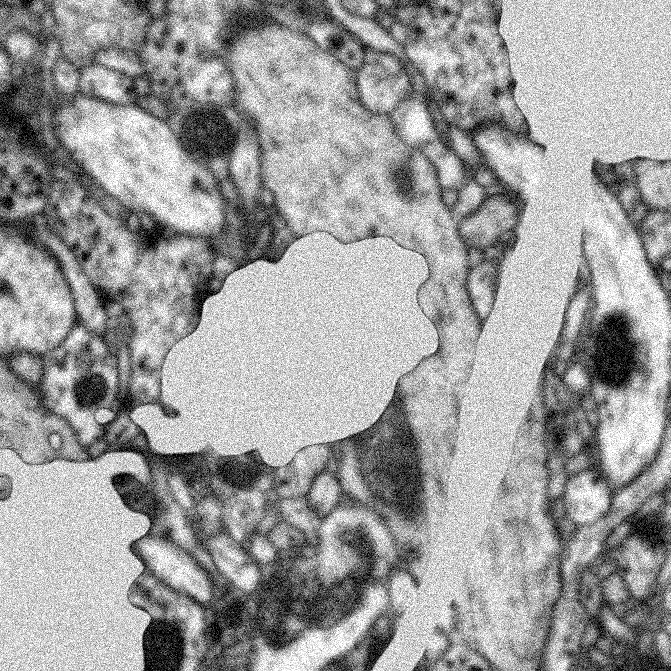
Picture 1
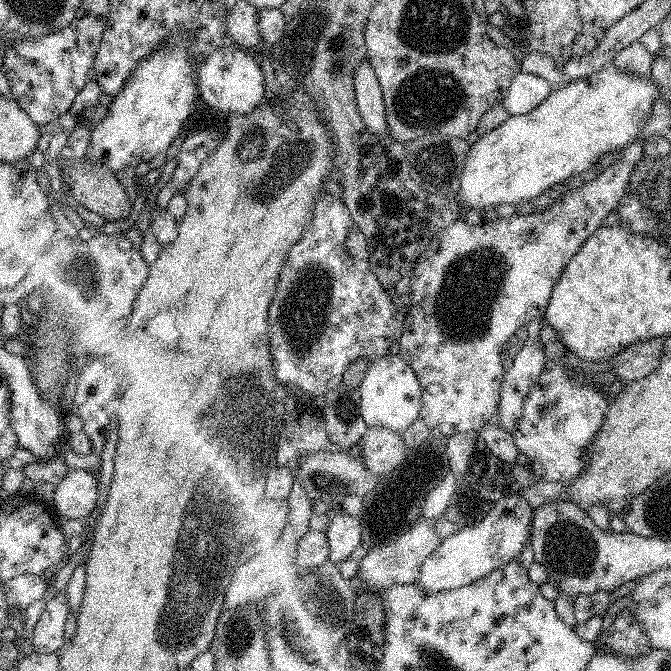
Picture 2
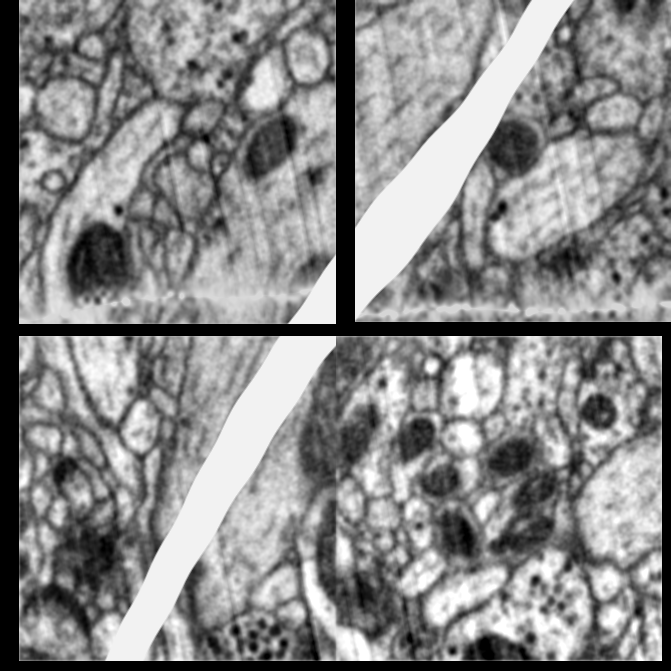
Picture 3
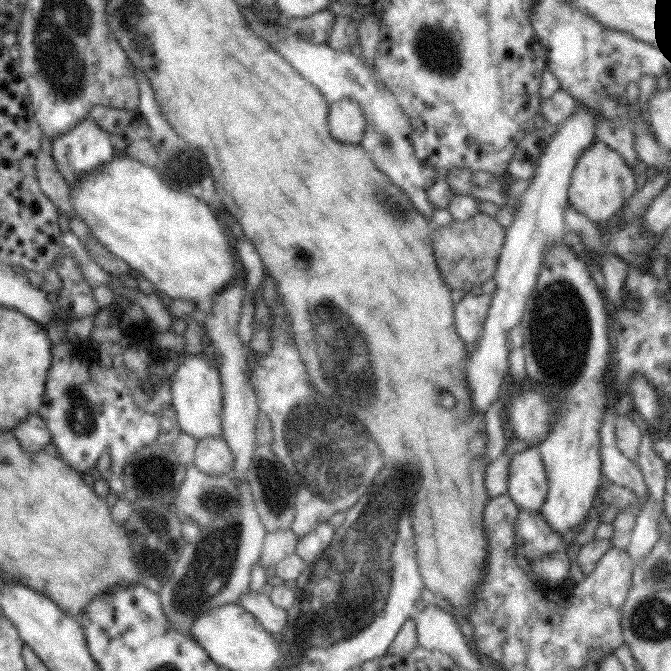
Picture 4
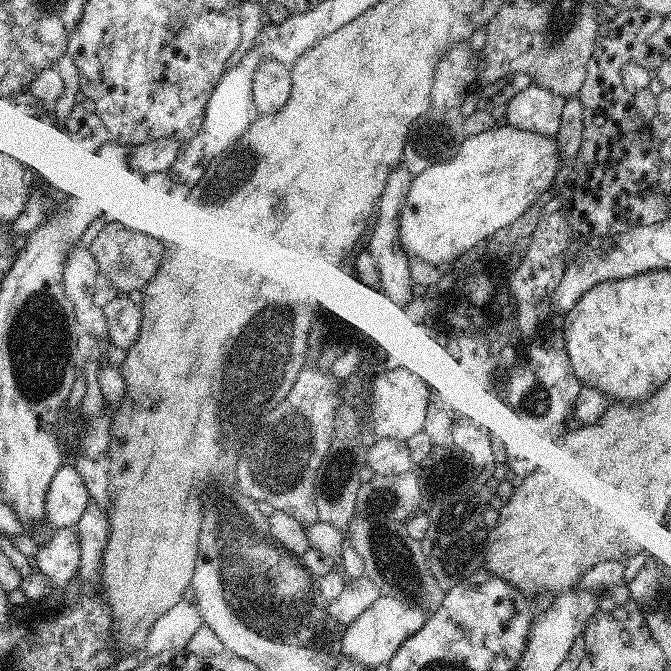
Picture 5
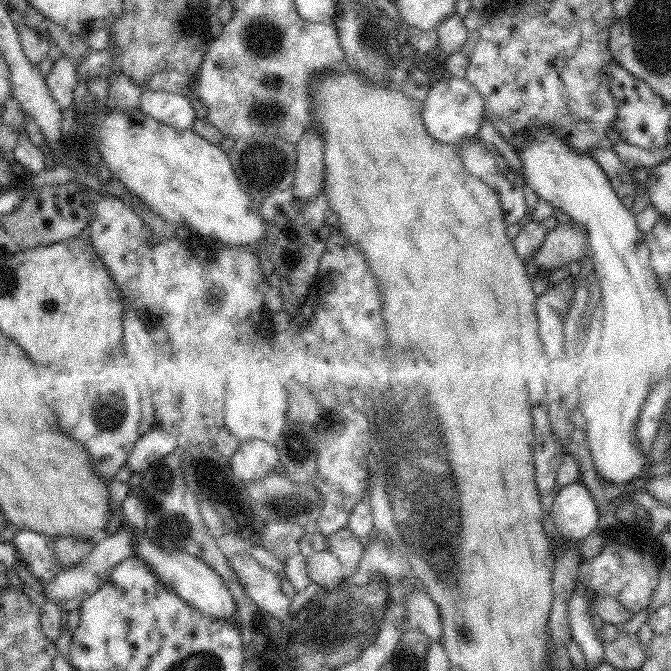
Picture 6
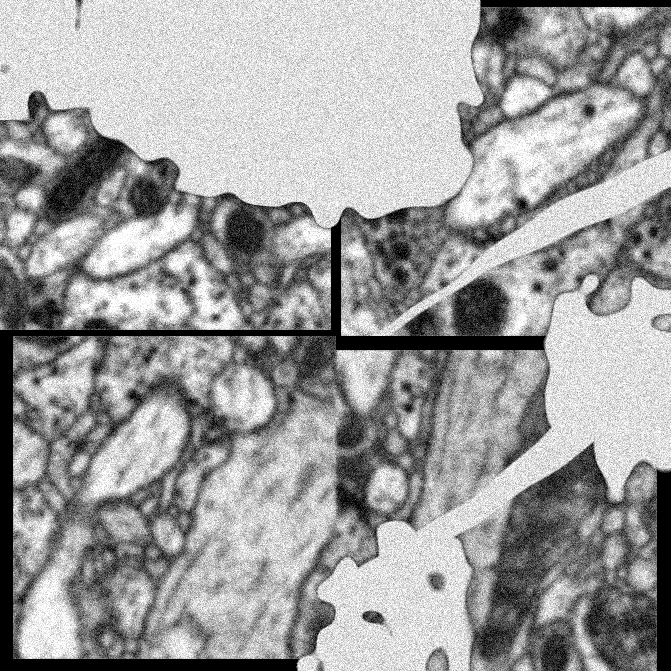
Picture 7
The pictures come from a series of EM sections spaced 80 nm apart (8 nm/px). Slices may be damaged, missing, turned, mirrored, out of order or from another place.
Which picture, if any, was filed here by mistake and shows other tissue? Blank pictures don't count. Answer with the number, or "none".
none

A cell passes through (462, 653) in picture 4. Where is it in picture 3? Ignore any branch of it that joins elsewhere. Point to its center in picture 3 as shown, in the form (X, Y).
(283, 584)

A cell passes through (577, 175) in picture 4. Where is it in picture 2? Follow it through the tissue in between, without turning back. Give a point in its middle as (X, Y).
(0, 127)

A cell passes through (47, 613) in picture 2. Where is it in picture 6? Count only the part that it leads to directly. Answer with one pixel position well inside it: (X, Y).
(579, 625)

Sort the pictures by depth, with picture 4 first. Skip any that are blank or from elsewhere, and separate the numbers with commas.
4, 5, 3, 1, 6, 7, 2

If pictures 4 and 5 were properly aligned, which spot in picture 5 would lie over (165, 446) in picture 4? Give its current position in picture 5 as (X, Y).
(439, 445)

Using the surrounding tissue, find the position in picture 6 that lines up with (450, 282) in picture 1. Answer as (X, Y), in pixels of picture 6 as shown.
(518, 318)

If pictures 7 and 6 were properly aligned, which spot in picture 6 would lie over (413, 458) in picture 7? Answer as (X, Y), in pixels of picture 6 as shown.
(554, 481)

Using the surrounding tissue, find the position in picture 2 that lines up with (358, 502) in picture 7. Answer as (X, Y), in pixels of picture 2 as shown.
(49, 507)

